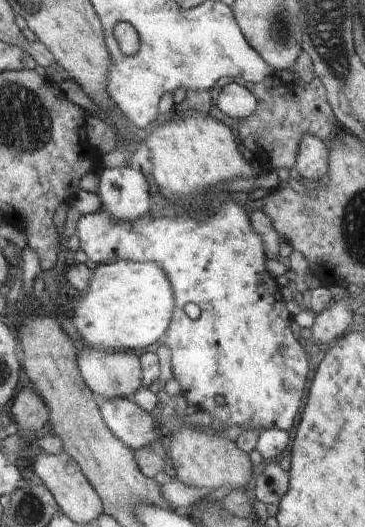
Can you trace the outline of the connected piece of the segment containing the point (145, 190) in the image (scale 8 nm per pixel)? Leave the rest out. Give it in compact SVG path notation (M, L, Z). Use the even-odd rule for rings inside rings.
M135 165L123 168L101 168L99 199L103 212L120 221L139 221L150 214L149 186Z

